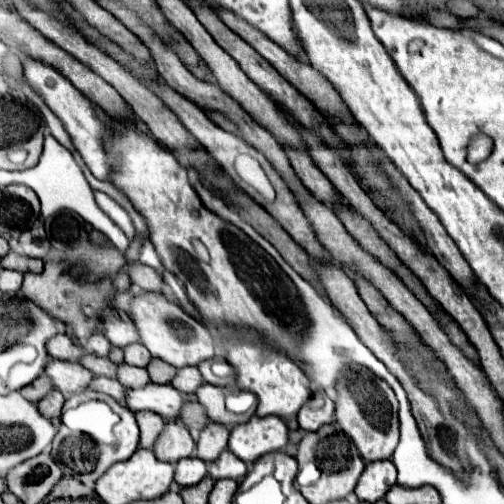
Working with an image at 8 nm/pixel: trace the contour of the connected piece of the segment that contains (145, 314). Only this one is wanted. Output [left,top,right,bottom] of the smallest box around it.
[128,293,214,367]

